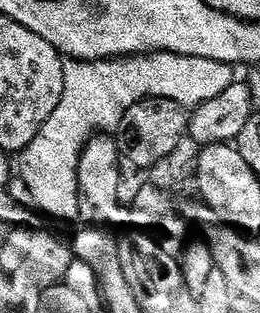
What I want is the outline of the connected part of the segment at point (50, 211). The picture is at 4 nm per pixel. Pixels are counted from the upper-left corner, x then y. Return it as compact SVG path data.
M148 52L145 56L119 56L113 60L71 60L67 59L60 68L60 91L58 93L58 103L55 104L52 114L42 123L42 128L36 133L30 143L17 153L16 156L16 176L22 179L22 184L26 187L26 192L30 195L30 200L47 216L50 220L78 220L80 213L78 210L78 158L86 147L87 141L92 136L105 133L107 130L113 129L117 125L120 117L126 113L133 104L138 104L142 100L166 100L170 104L179 104L183 110L193 110L199 108L204 102L209 102L212 98L216 98L219 94L224 94L224 90L228 90L228 86L236 83L234 76L235 69L228 64L220 62L212 62L208 58L188 58L184 54L172 54L171 52Z

